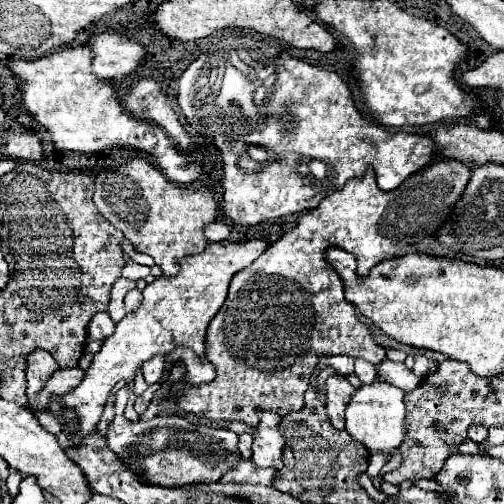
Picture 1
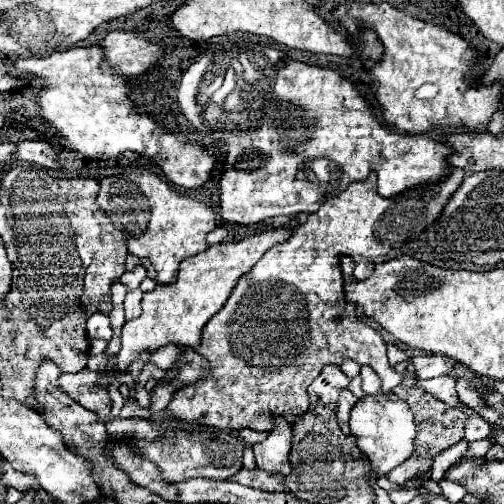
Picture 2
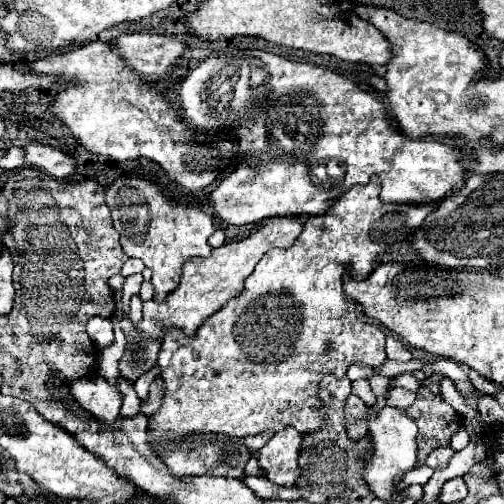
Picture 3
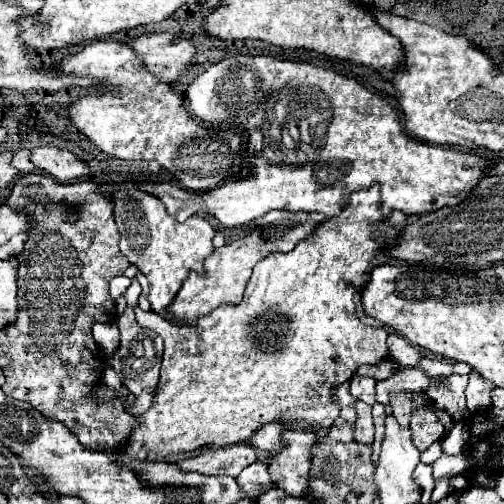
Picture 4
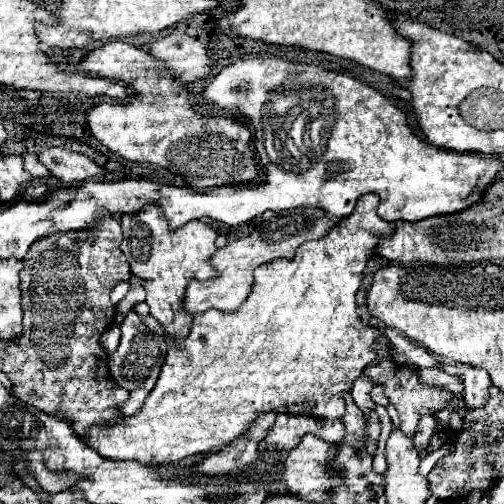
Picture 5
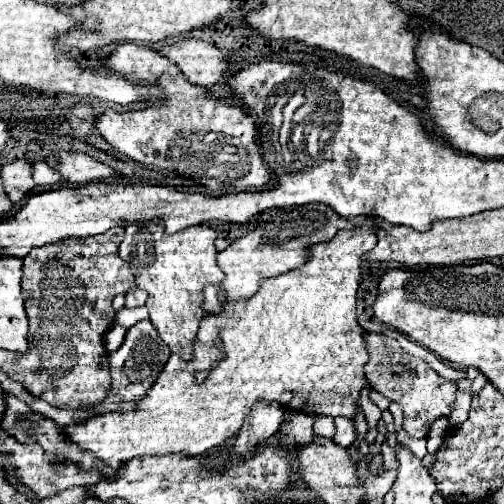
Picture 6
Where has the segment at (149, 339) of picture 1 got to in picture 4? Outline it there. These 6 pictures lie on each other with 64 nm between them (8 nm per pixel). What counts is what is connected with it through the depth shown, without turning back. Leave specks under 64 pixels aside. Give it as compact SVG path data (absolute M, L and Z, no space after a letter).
M272 210L262 218L262 230L254 230L252 234L226 244L222 248L216 248L208 258L206 258L206 276L196 276L192 272L188 280L184 282L182 290L176 294L176 300L168 308L176 318L180 318L186 324L192 324L198 320L198 316L204 316L212 312L218 306L224 304L240 304L242 294L246 284L250 282L252 268L256 262L264 260L272 252L290 252L300 240L312 236L312 232L320 226L322 222L316 220L308 212L286 212L286 210Z

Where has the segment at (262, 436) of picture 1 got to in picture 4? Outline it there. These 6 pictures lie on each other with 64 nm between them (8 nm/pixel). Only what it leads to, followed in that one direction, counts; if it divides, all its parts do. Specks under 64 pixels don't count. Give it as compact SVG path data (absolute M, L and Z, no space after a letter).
M288 430L284 432L284 438L288 440L288 446L280 454L276 454L268 464L272 482L290 496L308 498L312 494L308 484L312 466L312 446L318 442L318 436L314 432Z

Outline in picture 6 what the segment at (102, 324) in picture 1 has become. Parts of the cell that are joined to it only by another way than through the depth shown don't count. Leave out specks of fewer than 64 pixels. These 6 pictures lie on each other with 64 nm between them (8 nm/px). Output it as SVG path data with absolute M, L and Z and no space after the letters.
M114 324L114 326L108 330L106 340L104 340L106 350L108 350L108 352L114 352L116 348L120 348L122 342L124 342L124 338L126 338L126 328L120 326L120 324Z

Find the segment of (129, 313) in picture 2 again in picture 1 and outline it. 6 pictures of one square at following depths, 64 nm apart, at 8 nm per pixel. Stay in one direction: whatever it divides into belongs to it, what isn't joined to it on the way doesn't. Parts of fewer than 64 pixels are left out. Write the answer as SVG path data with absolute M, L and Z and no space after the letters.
M137 288L129 291L124 298L124 308L126 308L126 312L134 312L135 310L137 310L142 299L142 292Z

